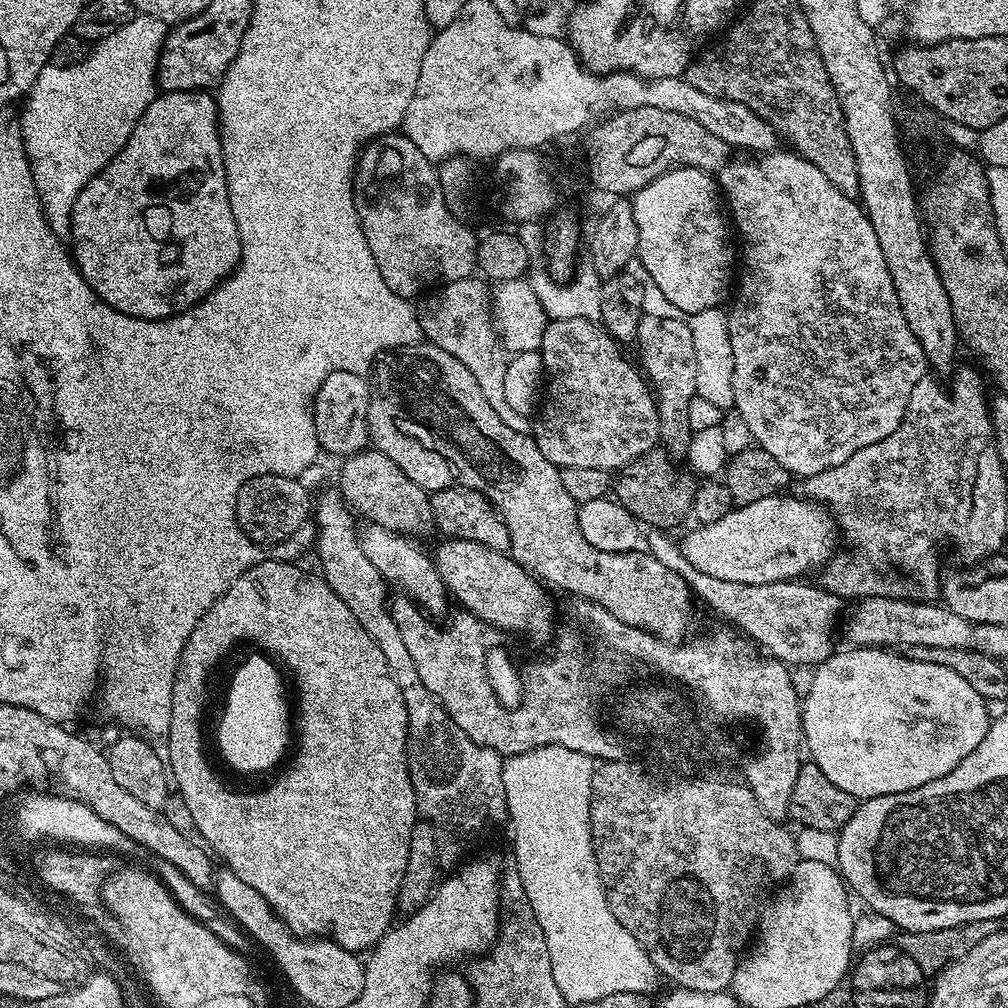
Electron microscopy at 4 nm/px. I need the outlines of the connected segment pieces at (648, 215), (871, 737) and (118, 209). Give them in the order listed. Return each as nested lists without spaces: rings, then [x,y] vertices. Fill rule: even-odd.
[[[675,168],[666,174],[662,174],[658,178],[651,180],[648,185],[640,189],[631,197],[632,213],[634,214],[634,222],[638,226],[638,246],[636,247],[636,254],[642,262],[642,266],[649,272],[650,278],[653,279],[654,285],[658,286],[659,290],[665,295],[665,298],[679,310],[681,314],[693,313],[702,310],[710,310],[711,308],[720,308],[727,301],[730,296],[730,284],[728,288],[728,264],[737,263],[738,252],[733,247],[734,240],[727,236],[728,228],[730,232],[730,220],[726,215],[725,205],[722,203],[722,193],[719,183],[709,173],[698,170],[697,168]]]
[[[852,646],[847,650],[849,651],[848,660],[844,656],[838,657],[839,655],[833,654],[827,656],[821,664],[815,665],[813,672],[816,673],[808,684],[808,693],[805,691],[802,696],[800,723],[807,755],[808,752],[812,755],[809,756],[811,763],[816,764],[818,770],[822,770],[822,774],[826,774],[830,782],[834,782],[834,786],[846,790],[846,794],[855,796],[857,801],[863,802],[875,796],[898,794],[906,790],[914,790],[918,786],[926,786],[926,782],[934,782],[934,778],[942,778],[942,774],[950,774],[950,770],[954,770],[954,766],[958,766],[958,762],[962,762],[962,758],[966,758],[966,754],[970,754],[970,750],[974,750],[974,746],[978,746],[978,742],[986,738],[986,730],[990,723],[989,705],[984,697],[978,694],[978,690],[974,690],[974,686],[970,686],[966,678],[954,674],[954,670],[946,670],[946,666],[934,662],[911,660],[907,654],[897,654],[895,651],[883,648]]]
[[[211,91],[160,92],[152,99],[150,106],[146,106],[142,118],[138,118],[138,126],[134,126],[134,134],[130,134],[126,146],[122,146],[119,154],[94,178],[90,178],[86,186],[82,186],[82,194],[78,194],[72,211],[70,255],[75,260],[82,278],[86,278],[97,298],[122,314],[130,314],[143,320],[165,320],[168,316],[176,316],[179,312],[193,308],[205,296],[209,296],[220,281],[235,272],[236,265],[242,259],[242,249],[238,222],[234,218],[234,210],[230,210],[226,166],[220,141],[220,112],[216,108],[216,96]]]

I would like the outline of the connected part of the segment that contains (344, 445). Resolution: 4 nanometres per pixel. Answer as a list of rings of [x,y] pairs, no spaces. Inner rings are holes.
[[[335,372],[322,382],[312,402],[312,417],[318,442],[325,453],[347,458],[369,447],[368,403],[371,397],[369,381],[358,372]]]

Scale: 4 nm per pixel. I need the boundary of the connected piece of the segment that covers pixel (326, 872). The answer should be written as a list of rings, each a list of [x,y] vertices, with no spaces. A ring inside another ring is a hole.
[[[261,559],[261,560],[260,560],[260,561],[259,561],[259,562],[257,562],[257,564],[255,564],[255,566],[254,566],[254,567],[253,567],[253,568],[247,568],[247,570],[246,570],[246,571],[245,571],[245,574],[244,574],[244,575],[243,575],[243,577],[242,577],[242,578],[240,578],[240,579],[239,579],[239,584],[237,584],[237,585],[235,585],[235,586],[231,586],[231,588],[229,588],[229,589],[227,589],[227,590],[226,590],[226,594],[222,594],[222,598],[221,598],[221,599],[220,599],[220,600],[219,600],[219,601],[218,601],[218,602],[214,602],[214,606],[210,606],[210,610],[206,610],[206,614],[202,614],[202,618],[201,618],[201,619],[200,619],[200,621],[199,621],[199,622],[198,622],[198,626],[194,626],[194,630],[193,630],[193,631],[192,631],[192,633],[191,633],[191,634],[190,634],[190,638],[189,638],[189,639],[188,639],[188,641],[187,641],[187,642],[186,642],[186,646],[185,646],[185,647],[184,647],[184,649],[183,649],[183,650],[182,650],[182,654],[181,654],[181,655],[180,655],[180,664],[179,664],[179,665],[178,665],[178,667],[177,667],[177,668],[176,668],[176,681],[175,681],[175,682],[174,682],[174,690],[173,690],[173,691],[172,691],[172,709],[171,709],[171,710],[170,710],[170,730],[169,730],[169,731],[168,731],[168,734],[167,734],[167,737],[166,737],[166,743],[168,743],[168,752],[167,752],[167,751],[166,751],[166,763],[167,763],[167,766],[168,766],[168,770],[169,770],[169,773],[170,773],[170,780],[171,780],[171,783],[172,783],[172,784],[173,784],[173,785],[174,785],[174,788],[175,788],[175,791],[176,791],[176,792],[177,792],[177,793],[178,793],[178,794],[179,794],[179,795],[180,795],[180,797],[181,797],[181,798],[182,798],[182,802],[186,802],[186,806],[187,806],[187,808],[188,808],[188,809],[189,809],[189,810],[190,810],[190,818],[194,818],[194,826],[198,826],[198,830],[199,830],[199,831],[200,831],[200,833],[201,833],[201,834],[202,834],[202,838],[206,838],[206,842],[207,842],[207,843],[208,843],[208,848],[209,848],[209,849],[211,849],[211,851],[212,851],[212,852],[213,852],[213,853],[215,853],[215,855],[216,855],[216,856],[217,856],[217,857],[219,857],[219,856],[218,856],[218,855],[220,855],[220,856],[221,856],[221,858],[222,858],[222,859],[224,859],[224,861],[222,861],[222,864],[223,864],[223,867],[225,867],[225,868],[229,868],[229,870],[231,870],[231,871],[232,871],[232,872],[233,872],[233,873],[234,873],[234,874],[238,874],[238,878],[242,878],[242,882],[246,882],[246,886],[250,886],[250,887],[251,887],[251,888],[252,888],[252,889],[253,889],[253,890],[254,890],[254,891],[256,891],[256,892],[257,892],[257,893],[258,893],[258,894],[262,894],[262,898],[266,898],[266,902],[267,902],[267,903],[268,903],[268,905],[270,905],[270,906],[271,906],[271,907],[272,907],[272,909],[274,909],[274,910],[275,910],[275,912],[276,912],[276,914],[277,914],[277,916],[279,916],[279,917],[280,917],[280,920],[281,920],[281,921],[282,921],[282,922],[283,922],[283,923],[284,923],[284,924],[287,924],[287,925],[288,925],[288,929],[290,929],[290,931],[292,931],[292,932],[294,932],[294,933],[296,933],[296,935],[298,935],[298,936],[303,936],[303,937],[305,937],[305,938],[323,938],[323,939],[325,939],[325,940],[332,940],[332,941],[334,941],[334,943],[335,943],[335,944],[337,944],[337,945],[338,945],[338,946],[342,946],[342,947],[343,947],[343,948],[345,948],[345,949],[346,949],[346,950],[347,950],[347,951],[348,951],[348,952],[355,952],[355,953],[357,953],[357,954],[364,954],[364,953],[367,953],[367,952],[368,952],[368,951],[369,951],[369,950],[371,950],[371,949],[372,949],[372,948],[373,948],[373,946],[374,946],[374,945],[376,945],[376,943],[378,943],[378,942],[379,942],[379,941],[380,941],[380,940],[381,940],[381,938],[382,938],[382,937],[384,937],[384,936],[385,936],[385,934],[387,934],[387,933],[388,933],[388,929],[389,929],[389,928],[391,928],[391,927],[393,927],[393,924],[394,924],[394,919],[393,919],[393,920],[392,920],[392,912],[393,912],[393,913],[395,913],[395,912],[396,912],[396,911],[397,911],[397,907],[396,907],[396,899],[397,899],[397,898],[398,898],[398,886],[399,886],[399,885],[400,885],[400,883],[401,883],[401,882],[402,882],[402,874],[406,874],[406,858],[407,858],[407,857],[408,857],[408,855],[409,855],[409,854],[410,854],[410,834],[411,834],[411,833],[412,833],[412,831],[413,831],[413,830],[414,830],[414,826],[415,826],[415,825],[416,825],[416,823],[417,823],[417,822],[418,822],[418,813],[417,813],[417,810],[416,810],[416,799],[415,799],[415,798],[414,798],[414,786],[413,786],[413,785],[412,785],[412,782],[411,782],[411,780],[410,780],[410,774],[409,774],[409,773],[408,773],[408,719],[407,719],[407,718],[406,718],[406,702],[402,702],[402,690],[398,690],[398,682],[394,682],[394,678],[393,678],[393,677],[392,677],[392,675],[391,675],[391,674],[390,674],[390,666],[386,666],[386,658],[385,658],[385,657],[384,657],[384,655],[382,655],[382,650],[378,650],[378,642],[374,642],[374,638],[370,638],[370,634],[366,634],[366,630],[362,630],[362,622],[358,622],[358,618],[354,618],[354,614],[353,614],[353,613],[352,613],[352,611],[351,611],[351,610],[350,610],[350,606],[346,606],[346,602],[342,602],[342,598],[338,598],[338,594],[334,594],[334,590],[333,590],[333,589],[332,589],[332,587],[330,587],[330,585],[329,585],[329,584],[327,584],[327,582],[326,582],[326,581],[325,581],[325,580],[323,580],[323,579],[322,579],[322,578],[321,578],[321,577],[320,577],[320,576],[319,576],[319,575],[316,575],[316,576],[311,576],[311,574],[310,574],[310,573],[308,573],[308,572],[307,572],[307,570],[306,570],[306,569],[304,569],[304,568],[299,568],[299,566],[298,566],[298,565],[296,565],[296,564],[287,564],[287,562],[286,562],[286,561],[284,561],[284,560],[264,560],[264,559]],[[243,640],[245,640],[245,642],[246,642],[246,643],[248,643],[248,644],[257,644],[257,646],[255,646],[255,647],[256,647],[256,648],[257,648],[257,649],[259,649],[259,651],[260,651],[260,652],[261,652],[261,653],[264,653],[264,654],[271,654],[271,655],[272,655],[272,656],[273,656],[273,657],[275,657],[275,659],[276,659],[276,660],[277,660],[277,661],[279,661],[279,663],[280,663],[280,664],[281,664],[281,665],[283,665],[283,667],[284,667],[284,668],[285,668],[285,666],[286,666],[286,667],[288,667],[288,668],[289,668],[289,670],[290,670],[290,671],[292,671],[292,672],[296,672],[296,671],[298,671],[298,670],[299,670],[299,668],[300,668],[300,656],[299,656],[299,654],[298,654],[298,653],[296,653],[296,651],[298,651],[298,650],[299,650],[299,648],[300,648],[300,647],[302,647],[302,646],[303,646],[303,644],[304,644],[304,648],[305,648],[305,652],[304,652],[304,656],[305,656],[305,658],[306,658],[306,659],[308,659],[308,668],[309,668],[309,670],[310,670],[310,671],[312,671],[312,672],[308,672],[308,673],[306,673],[306,674],[305,674],[305,676],[304,676],[304,684],[305,684],[305,688],[304,688],[304,689],[302,689],[302,690],[301,690],[301,692],[300,692],[300,737],[298,737],[298,735],[297,735],[297,736],[296,736],[296,737],[295,737],[295,740],[294,740],[294,751],[293,751],[293,752],[292,752],[292,753],[291,753],[291,756],[290,756],[290,760],[291,760],[291,758],[292,758],[292,765],[290,765],[290,766],[289,766],[289,768],[288,768],[288,769],[286,769],[286,770],[285,770],[285,772],[284,772],[284,773],[282,773],[282,774],[281,774],[281,776],[280,776],[280,777],[278,777],[278,778],[277,778],[277,780],[276,780],[276,781],[274,781],[274,782],[273,782],[273,784],[268,784],[268,785],[266,785],[266,786],[265,786],[265,788],[260,788],[260,789],[258,789],[258,790],[257,790],[257,792],[235,792],[235,790],[234,790],[234,789],[232,789],[232,788],[227,788],[227,786],[226,786],[226,785],[224,785],[224,784],[223,784],[223,782],[222,782],[222,781],[220,781],[220,780],[219,780],[219,778],[218,778],[218,777],[216,777],[216,772],[215,772],[215,770],[214,770],[214,769],[212,769],[212,764],[211,764],[211,762],[210,762],[210,761],[208,761],[208,756],[207,756],[207,754],[206,754],[206,753],[204,753],[204,732],[203,732],[203,730],[202,730],[202,729],[200,729],[200,719],[202,719],[202,718],[203,718],[203,716],[204,716],[204,695],[206,695],[206,694],[207,694],[207,692],[208,692],[208,675],[210,675],[210,674],[211,674],[211,672],[212,672],[212,667],[214,667],[214,666],[215,666],[215,664],[216,664],[216,663],[218,663],[218,662],[219,662],[219,660],[220,660],[220,659],[222,659],[222,658],[223,658],[223,656],[224,656],[224,655],[226,655],[226,654],[227,654],[227,652],[228,652],[228,651],[230,651],[230,650],[231,650],[231,648],[232,648],[232,647],[234,647],[234,646],[235,646],[235,644],[240,644],[240,643],[242,643],[242,642],[243,642]],[[320,704],[321,704],[321,706],[322,706],[322,707],[324,707],[324,712],[325,712],[325,714],[326,714],[326,715],[328,715],[328,720],[329,720],[329,721],[328,721],[328,720],[316,720],[316,711],[318,711],[318,710],[319,710],[319,708],[320,708]]]

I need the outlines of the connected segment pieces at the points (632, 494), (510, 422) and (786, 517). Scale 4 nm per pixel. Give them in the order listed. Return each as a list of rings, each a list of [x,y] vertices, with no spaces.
[[[663,447],[651,448],[646,454],[634,458],[622,469],[620,476],[614,480],[614,499],[626,509],[629,514],[641,525],[652,530],[672,530],[675,524],[680,524],[685,519],[689,519],[694,502],[694,494],[698,483],[697,477],[691,471],[676,472],[676,468],[671,464],[669,453]]]
[[[469,278],[445,283],[432,292],[434,293],[433,296],[424,305],[419,305],[418,313],[423,339],[427,343],[446,350],[446,354],[454,354],[454,358],[458,358],[458,362],[462,362],[462,366],[466,366],[466,370],[470,370],[470,374],[474,374],[474,379],[477,380],[483,396],[486,397],[486,402],[490,402],[490,407],[494,409],[494,414],[498,414],[498,418],[502,418],[502,422],[506,422],[506,426],[510,426],[510,430],[518,430],[518,434],[529,434],[532,430],[533,421],[527,416],[518,414],[506,402],[505,377],[510,356],[505,351],[504,345],[497,335],[496,326],[493,323],[494,308],[490,303],[490,288],[489,290],[487,288],[489,285],[483,279],[480,279],[481,281],[476,279]]]
[[[777,494],[770,498],[762,498],[758,502],[750,502],[749,504],[741,504],[733,507],[730,514],[726,514],[726,518],[718,518],[718,522],[710,522],[709,524],[701,524],[693,527],[693,532],[688,532],[682,539],[682,547],[684,549],[684,557],[686,562],[690,562],[690,566],[694,566],[702,574],[711,574],[713,578],[723,578],[725,582],[746,582],[747,584],[769,584],[770,582],[782,582],[783,580],[800,580],[807,574],[811,568],[819,569],[833,555],[832,549],[832,532],[834,533],[834,517],[831,512],[823,507],[817,506],[815,503],[809,502],[807,499],[799,498],[795,500],[789,494]]]

